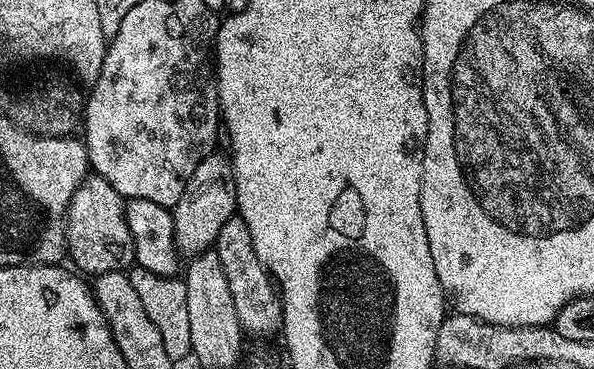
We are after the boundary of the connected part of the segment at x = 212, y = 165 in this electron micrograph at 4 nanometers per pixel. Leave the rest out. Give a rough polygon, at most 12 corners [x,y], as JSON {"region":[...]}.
{"region":[[210,153],[172,208],[180,254],[210,250],[236,214],[230,160]]}

